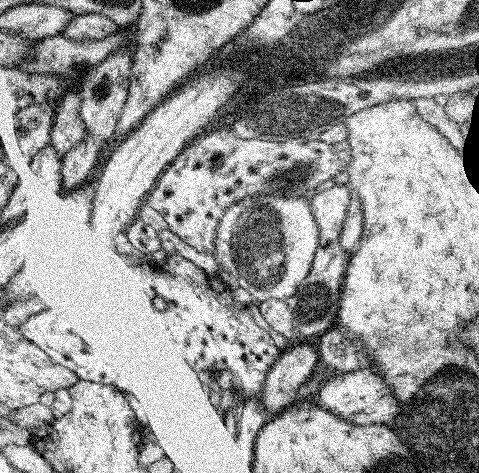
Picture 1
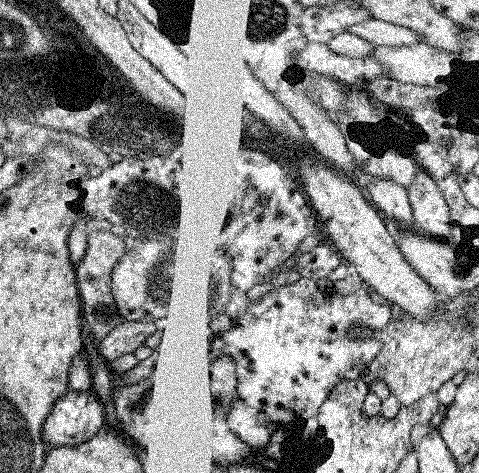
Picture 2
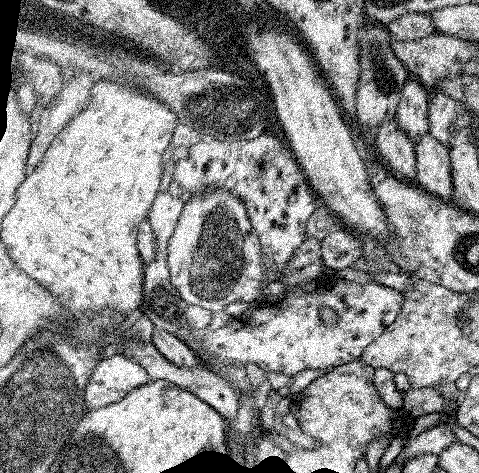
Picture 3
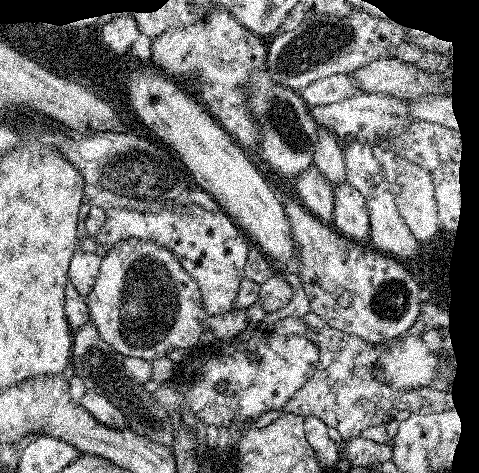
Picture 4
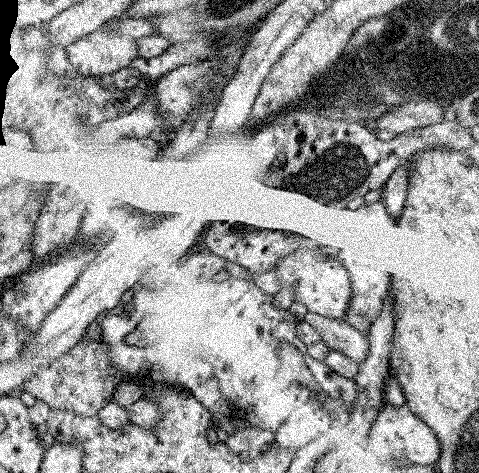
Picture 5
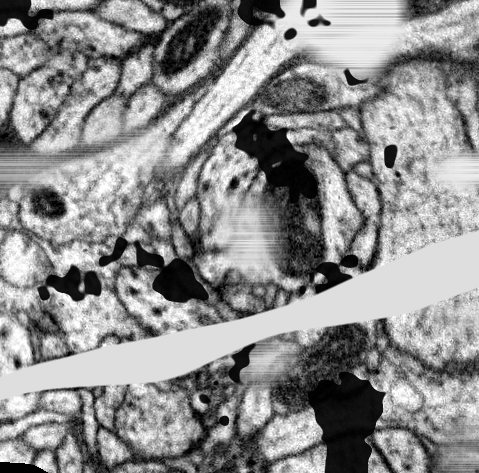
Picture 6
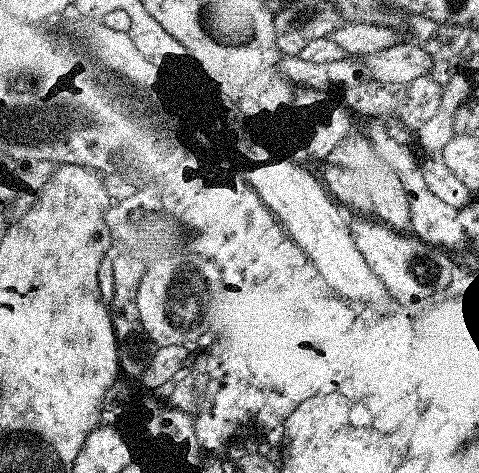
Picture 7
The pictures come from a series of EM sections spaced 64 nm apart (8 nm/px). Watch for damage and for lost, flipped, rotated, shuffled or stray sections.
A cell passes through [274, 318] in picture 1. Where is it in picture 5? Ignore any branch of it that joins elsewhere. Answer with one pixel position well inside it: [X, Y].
[340, 337]

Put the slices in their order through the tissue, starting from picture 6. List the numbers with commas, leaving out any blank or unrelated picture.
6, 4, 3, 1, 7, 2, 5

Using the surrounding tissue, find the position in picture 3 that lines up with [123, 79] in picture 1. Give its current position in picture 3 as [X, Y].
[370, 77]

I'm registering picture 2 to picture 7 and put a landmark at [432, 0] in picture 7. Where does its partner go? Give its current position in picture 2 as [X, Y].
[471, 1]

